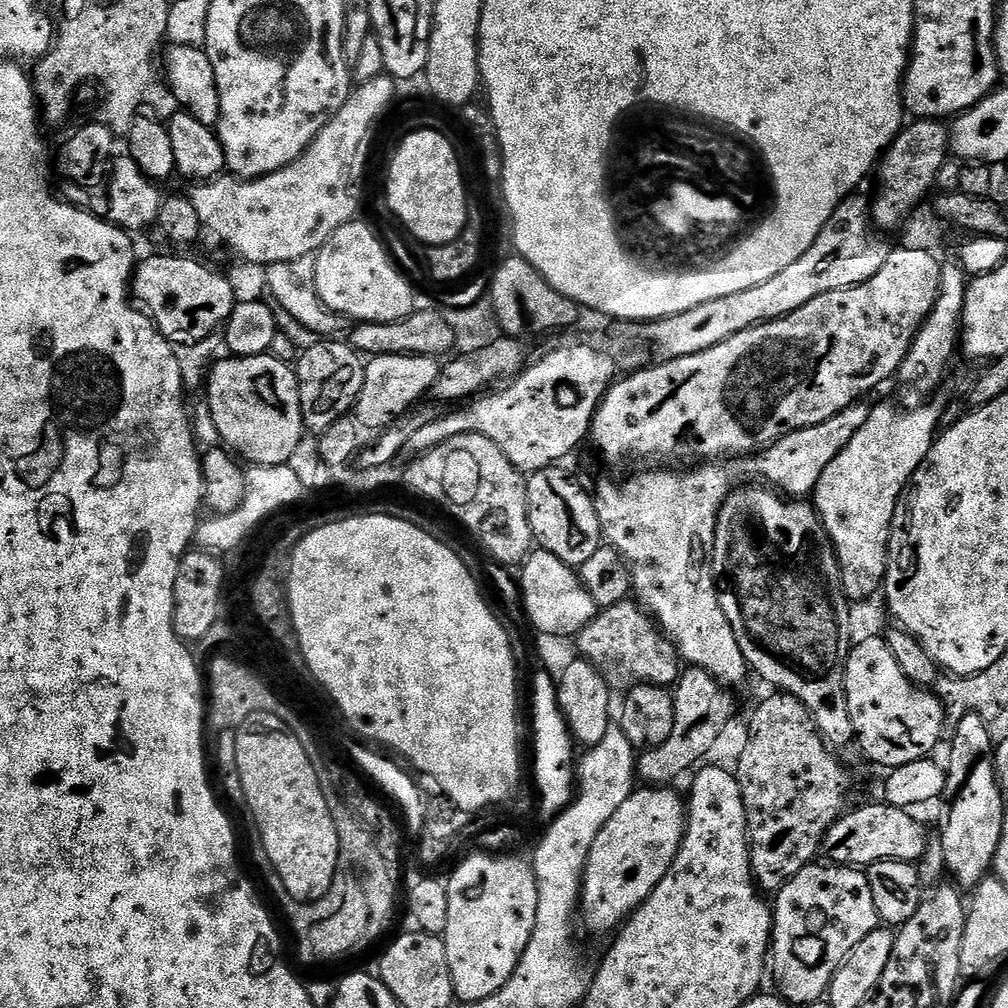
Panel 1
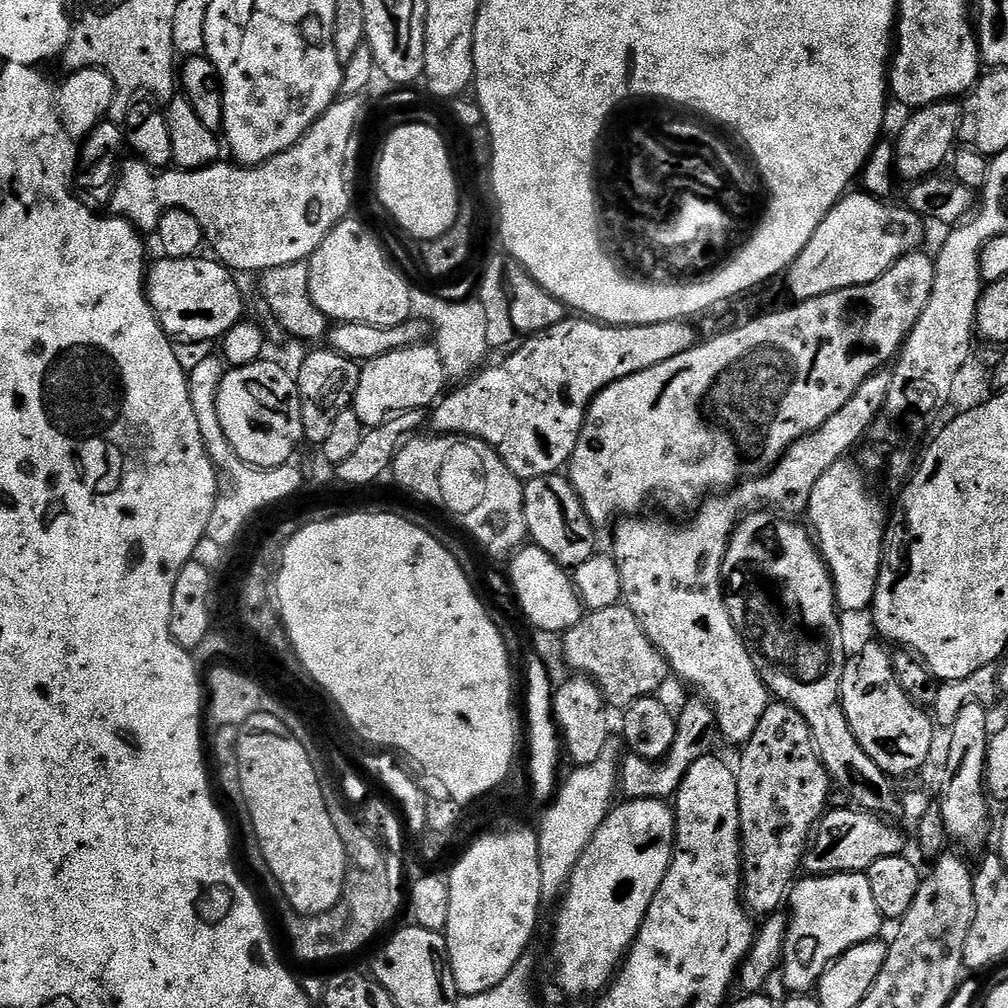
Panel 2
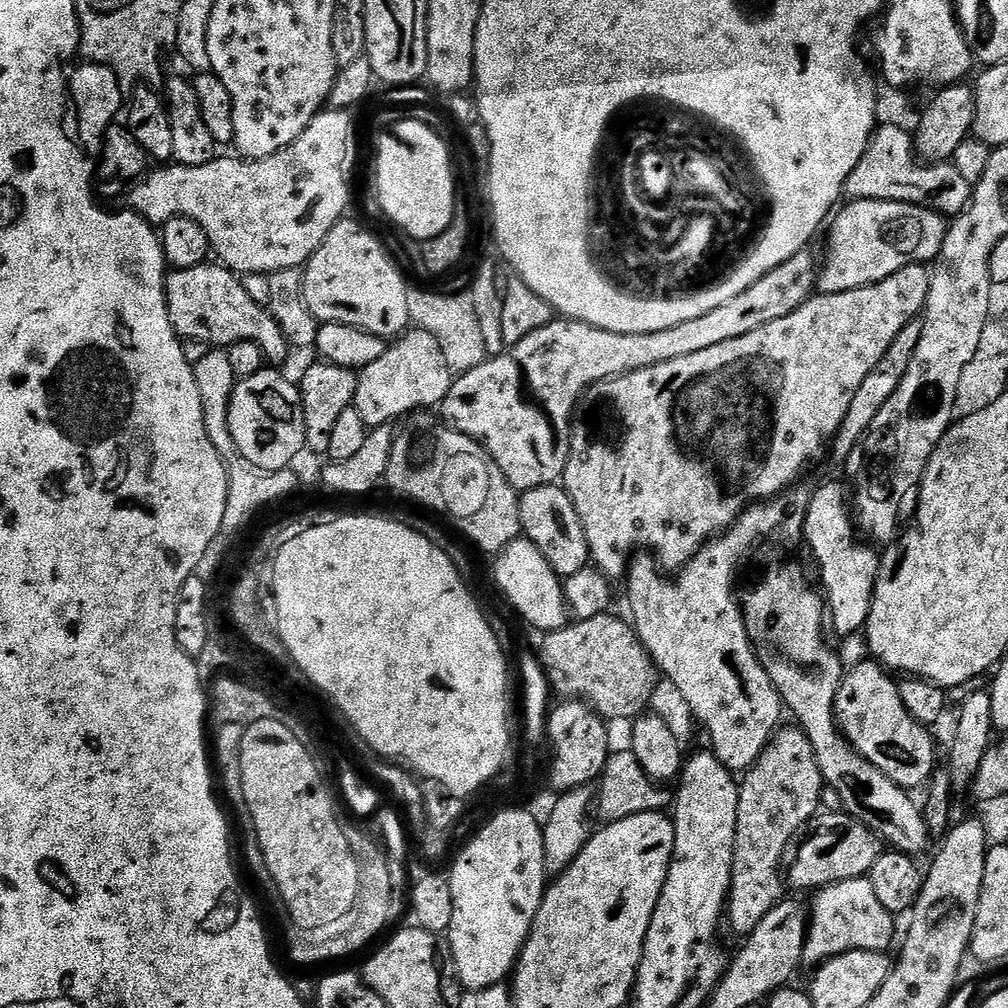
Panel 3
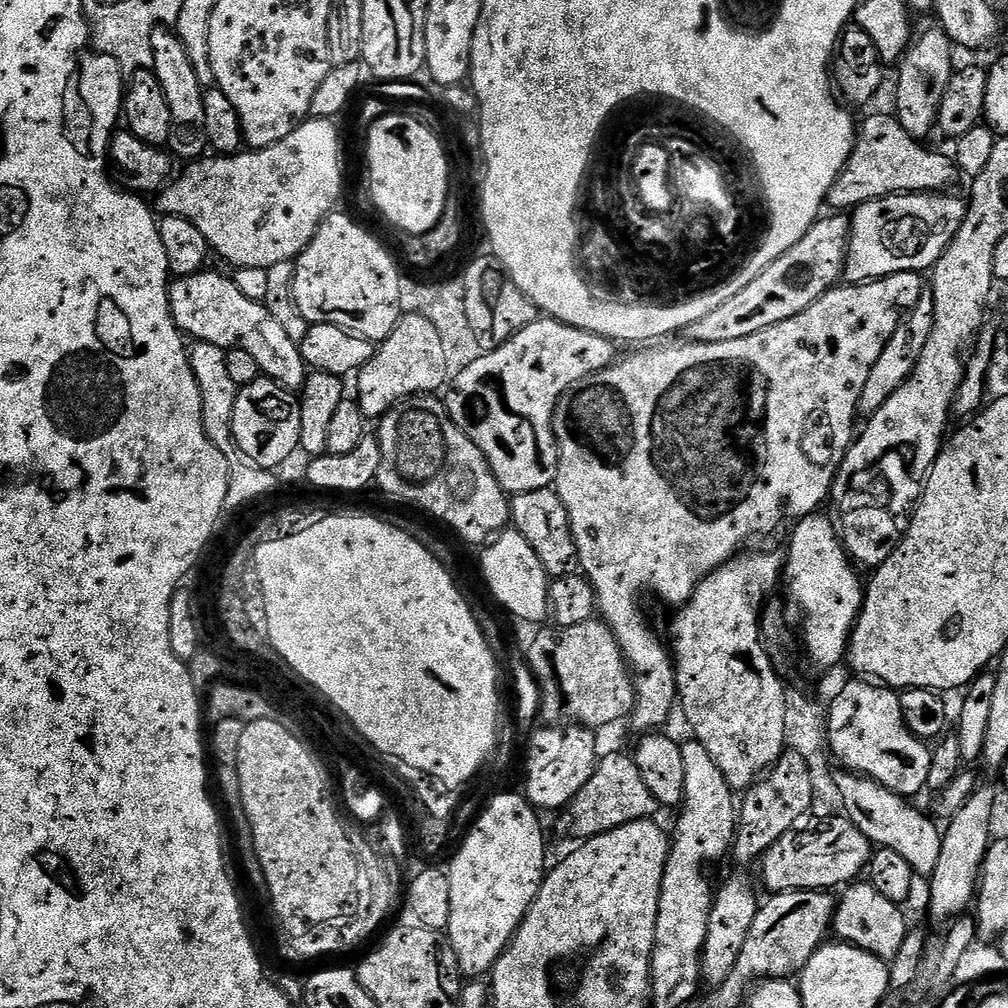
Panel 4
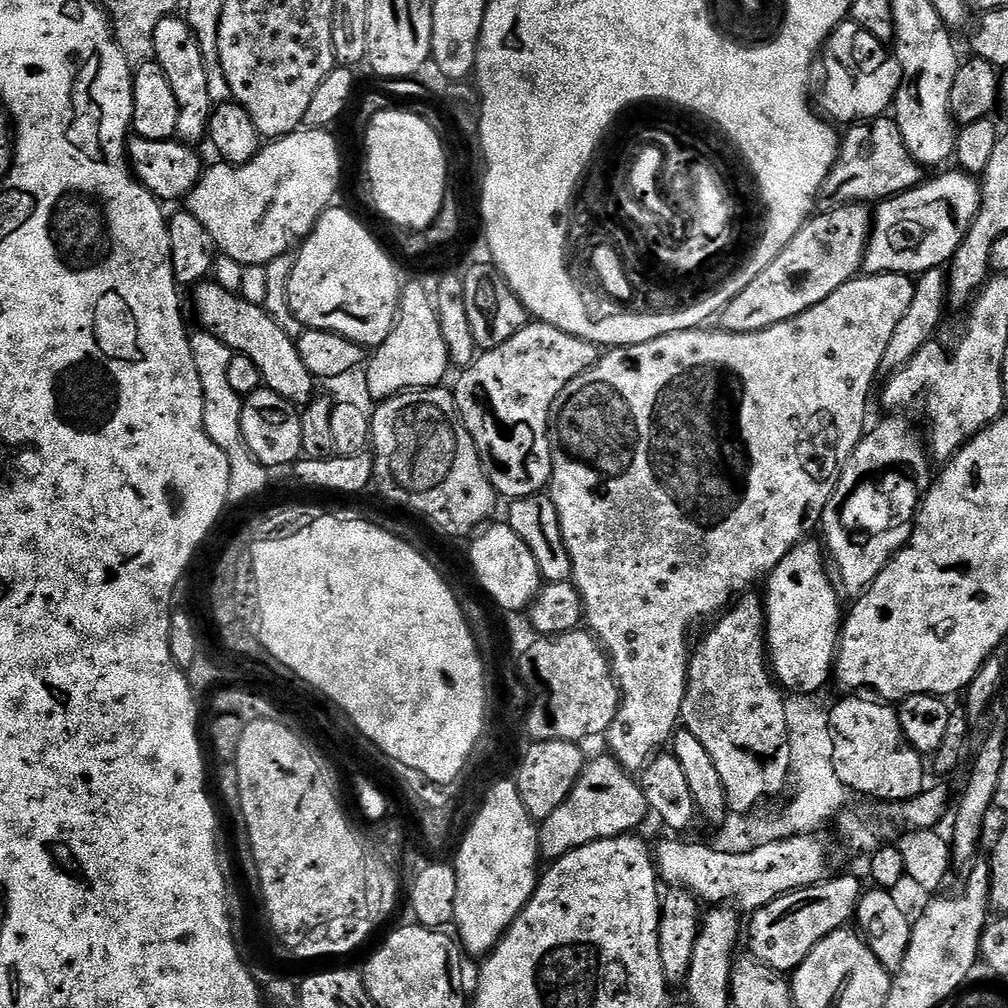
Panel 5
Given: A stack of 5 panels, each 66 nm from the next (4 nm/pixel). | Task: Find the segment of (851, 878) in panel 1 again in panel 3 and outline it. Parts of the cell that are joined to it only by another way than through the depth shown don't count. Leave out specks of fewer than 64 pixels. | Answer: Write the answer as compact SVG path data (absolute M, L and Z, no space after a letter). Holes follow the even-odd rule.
M859 876L846 882L827 884L810 903L808 937L804 943L804 964L819 966L847 952L887 953L896 936L897 917L874 895L874 886Z

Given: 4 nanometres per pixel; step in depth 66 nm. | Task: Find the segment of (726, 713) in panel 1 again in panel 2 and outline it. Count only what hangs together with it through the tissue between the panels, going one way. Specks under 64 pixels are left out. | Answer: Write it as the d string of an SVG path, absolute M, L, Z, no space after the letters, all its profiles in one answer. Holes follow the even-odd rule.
M695 698L678 712L676 737L674 746L668 751L662 762L628 758L628 761L619 765L620 778L618 788L624 792L629 801L636 800L663 800L675 797L676 791L682 786L682 778L686 778L686 770L698 762L698 758L709 755L718 741L718 729L714 710L703 698Z

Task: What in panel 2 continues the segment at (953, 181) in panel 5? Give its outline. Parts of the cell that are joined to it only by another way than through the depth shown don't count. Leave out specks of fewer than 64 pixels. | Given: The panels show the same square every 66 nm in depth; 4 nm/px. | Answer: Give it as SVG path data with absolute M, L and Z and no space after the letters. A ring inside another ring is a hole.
M860 190L854 192L840 197L818 226L814 238L810 238L802 254L787 269L788 292L793 301L873 284L886 270L923 245L920 243L924 240L926 224L911 208L891 208L883 199Z

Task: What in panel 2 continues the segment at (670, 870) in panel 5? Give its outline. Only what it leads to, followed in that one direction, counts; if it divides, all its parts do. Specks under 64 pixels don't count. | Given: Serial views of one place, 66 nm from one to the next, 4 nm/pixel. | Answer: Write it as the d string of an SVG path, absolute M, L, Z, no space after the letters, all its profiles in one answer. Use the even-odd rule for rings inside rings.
M855 807L836 808L825 811L820 817L814 839L807 849L802 865L805 873L814 876L833 876L839 872L867 873L878 858L905 855L904 836L885 817L857 810Z

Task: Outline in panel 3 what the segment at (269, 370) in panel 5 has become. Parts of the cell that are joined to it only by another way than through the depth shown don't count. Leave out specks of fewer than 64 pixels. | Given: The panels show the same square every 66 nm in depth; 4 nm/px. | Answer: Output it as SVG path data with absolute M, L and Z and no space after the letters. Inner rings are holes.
M205 262L193 268L177 268L166 276L168 317L176 335L185 341L197 340L204 346L227 349L238 342L254 342L264 352L265 361L280 366L290 352L287 337L269 309L258 305L246 290L242 279L219 262Z

